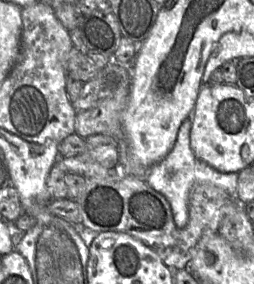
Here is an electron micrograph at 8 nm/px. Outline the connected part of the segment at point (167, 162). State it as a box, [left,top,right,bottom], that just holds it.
[146,114,238,228]

